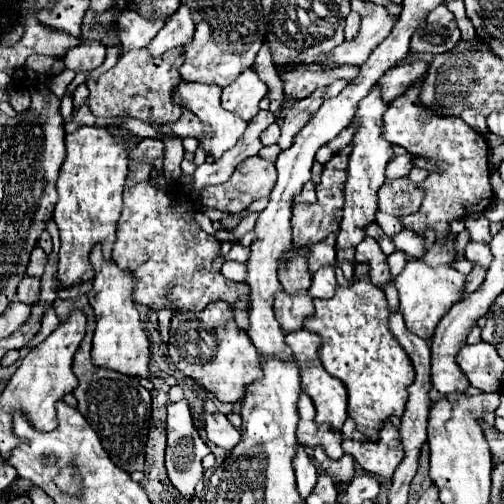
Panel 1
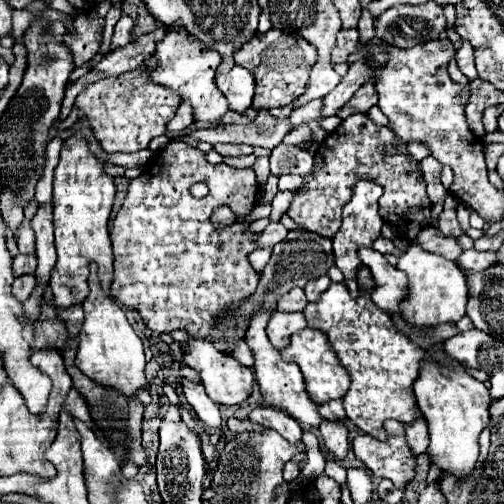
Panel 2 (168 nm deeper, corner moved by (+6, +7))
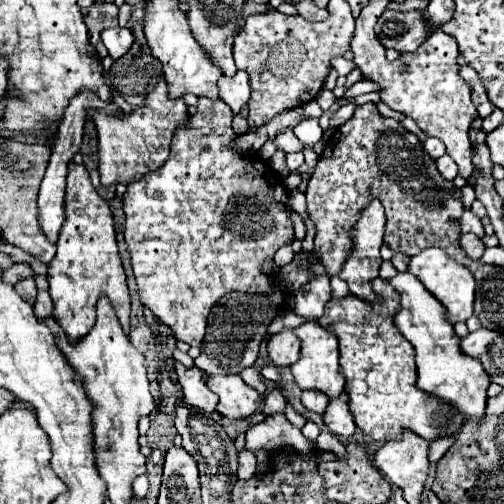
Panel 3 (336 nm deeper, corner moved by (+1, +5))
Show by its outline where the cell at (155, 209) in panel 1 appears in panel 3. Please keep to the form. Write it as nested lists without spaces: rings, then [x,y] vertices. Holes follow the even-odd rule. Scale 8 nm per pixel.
[[[199,98],[197,112],[187,118],[187,128],[179,128],[175,132],[165,164],[159,170],[131,182],[123,196],[123,210],[127,216],[125,242],[131,254],[139,300],[153,312],[155,318],[171,328],[177,340],[183,340],[189,346],[201,346],[207,314],[225,294],[275,292],[273,278],[263,274],[259,266],[293,238],[289,194],[281,178],[277,178],[271,164],[259,156],[237,156],[231,152],[231,140],[235,138],[231,118],[233,112],[225,102]]]

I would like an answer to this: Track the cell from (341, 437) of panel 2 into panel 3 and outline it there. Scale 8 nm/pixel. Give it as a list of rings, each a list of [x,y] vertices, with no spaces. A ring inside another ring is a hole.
[[[341,394],[339,398],[329,400],[329,406],[327,406],[325,414],[323,414],[323,420],[325,420],[329,432],[335,434],[343,442],[349,440],[355,434],[355,430],[357,430],[353,414],[351,414],[347,402],[349,402],[347,394]]]

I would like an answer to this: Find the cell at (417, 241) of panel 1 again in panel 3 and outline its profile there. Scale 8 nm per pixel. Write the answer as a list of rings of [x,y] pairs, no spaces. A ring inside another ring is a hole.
[[[461,234],[459,246],[463,248],[463,252],[465,252],[471,260],[475,260],[475,258],[479,260],[481,254],[483,254],[483,250],[485,250],[481,238],[477,238],[477,236],[473,236],[473,234]]]

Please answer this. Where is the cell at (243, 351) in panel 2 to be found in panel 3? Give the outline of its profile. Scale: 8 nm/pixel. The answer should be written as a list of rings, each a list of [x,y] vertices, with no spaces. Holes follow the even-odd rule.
[[[255,366],[245,368],[245,370],[241,372],[241,378],[245,380],[245,384],[249,384],[251,388],[255,388],[259,394],[265,392],[265,382],[263,382],[263,378],[261,378],[261,374],[259,374],[259,370],[257,370]]]

